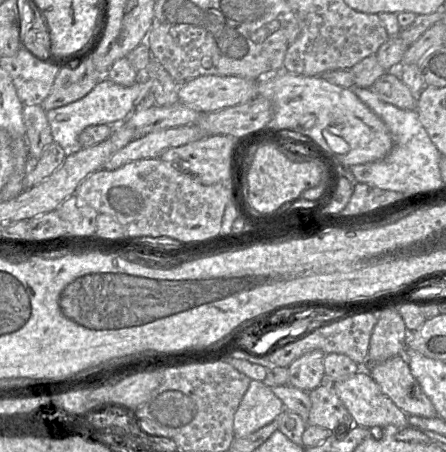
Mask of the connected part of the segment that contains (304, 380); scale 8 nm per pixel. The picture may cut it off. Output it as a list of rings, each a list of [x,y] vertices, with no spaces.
[[[321,350],[310,351],[289,366],[288,384],[292,387],[310,392],[326,381],[324,358],[325,353]]]

